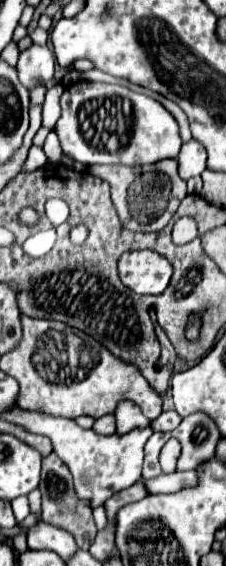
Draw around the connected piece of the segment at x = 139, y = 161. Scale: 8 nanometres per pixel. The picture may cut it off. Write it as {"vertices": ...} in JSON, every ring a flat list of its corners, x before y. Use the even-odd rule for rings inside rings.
{"vertices":[[77,81,65,87,61,95,61,117,55,125,55,133,59,135,61,147,67,155,83,165,147,165,157,163,161,159,175,159,181,149,179,127,173,115,153,97,135,93,123,85,109,85,109,83,89,83]]}

